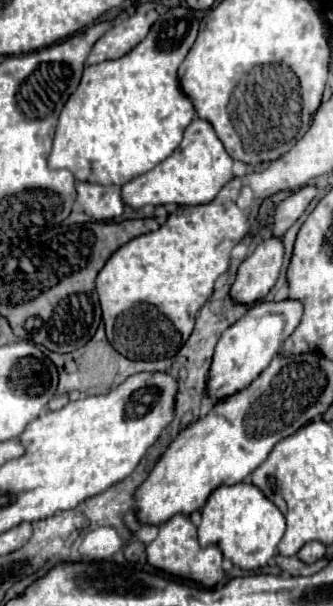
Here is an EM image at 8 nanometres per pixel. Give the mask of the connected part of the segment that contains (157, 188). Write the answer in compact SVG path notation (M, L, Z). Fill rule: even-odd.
M194 117L184 131L180 147L156 165L152 171L138 175L136 179L122 185L122 201L132 209L144 205L204 205L210 203L218 191L232 179L232 159L226 153L222 141L216 137L212 125L200 117Z

